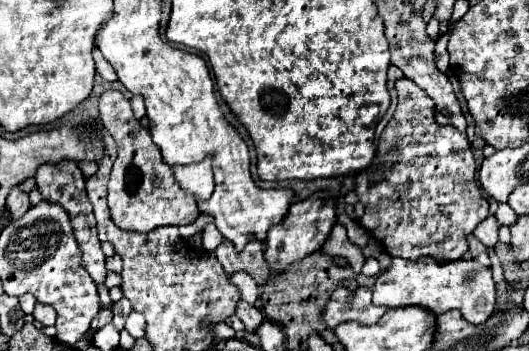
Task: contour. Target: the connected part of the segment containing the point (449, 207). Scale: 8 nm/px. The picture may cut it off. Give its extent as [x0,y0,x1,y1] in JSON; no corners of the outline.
[357,78,489,262]

